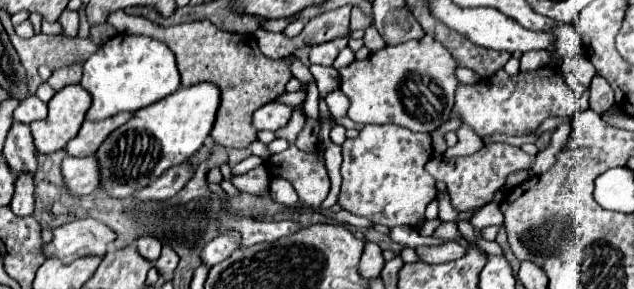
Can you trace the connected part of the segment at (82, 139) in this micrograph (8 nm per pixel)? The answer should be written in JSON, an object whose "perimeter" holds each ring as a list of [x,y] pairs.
{"perimeter":[[[122,112],[122,114],[116,114],[112,118],[106,118],[106,120],[100,120],[100,122],[90,122],[90,120],[84,120],[78,136],[74,140],[68,142],[66,146],[66,152],[68,156],[94,156],[98,146],[116,130],[120,128],[122,124],[126,124],[134,114],[130,112]]]}

